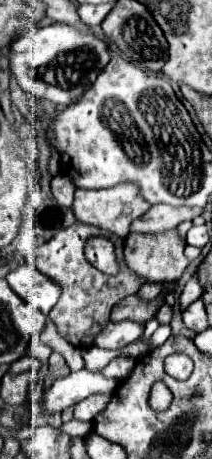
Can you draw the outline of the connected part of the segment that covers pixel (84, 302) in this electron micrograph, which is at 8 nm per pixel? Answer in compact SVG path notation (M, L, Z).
M77 223L77 225L73 225L73 227L65 229L65 231L55 233L47 243L43 243L37 249L35 265L39 267L41 273L45 273L51 279L59 281L59 285L63 289L63 293L61 293L57 305L51 309L49 317L55 321L57 333L63 339L67 339L73 347L79 347L79 349L89 347L91 345L91 337L95 337L95 333L99 333L99 329L103 329L103 325L109 323L111 307L117 305L123 297L137 293L137 289L143 285L143 279L135 277L135 273L131 273L125 267L125 261L123 261L123 239L113 239L111 233L103 235L103 237L107 237L115 245L115 255L117 255L117 261L121 265L119 273L117 275L105 275L105 273L95 269L85 259L85 253L83 253L85 241L89 237L93 237L93 235L99 235L99 233L103 233L103 231L97 229L97 227Z

